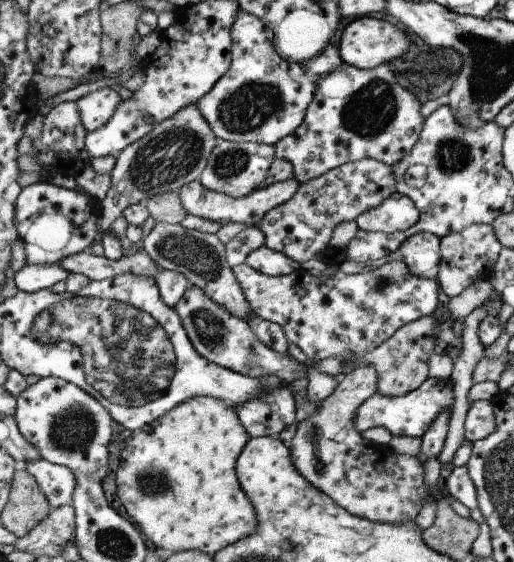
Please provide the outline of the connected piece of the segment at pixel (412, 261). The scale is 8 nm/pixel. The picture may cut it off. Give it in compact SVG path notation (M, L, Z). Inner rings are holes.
M417 233L408 238L402 248L385 258L372 260L370 268L378 268L391 261L403 260L415 275L437 279L442 259L442 238L431 233Z

